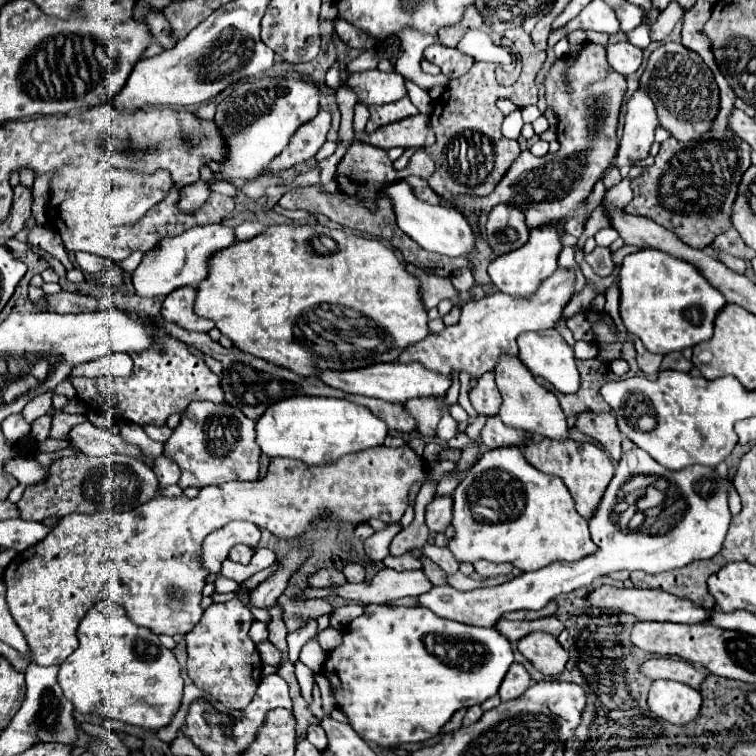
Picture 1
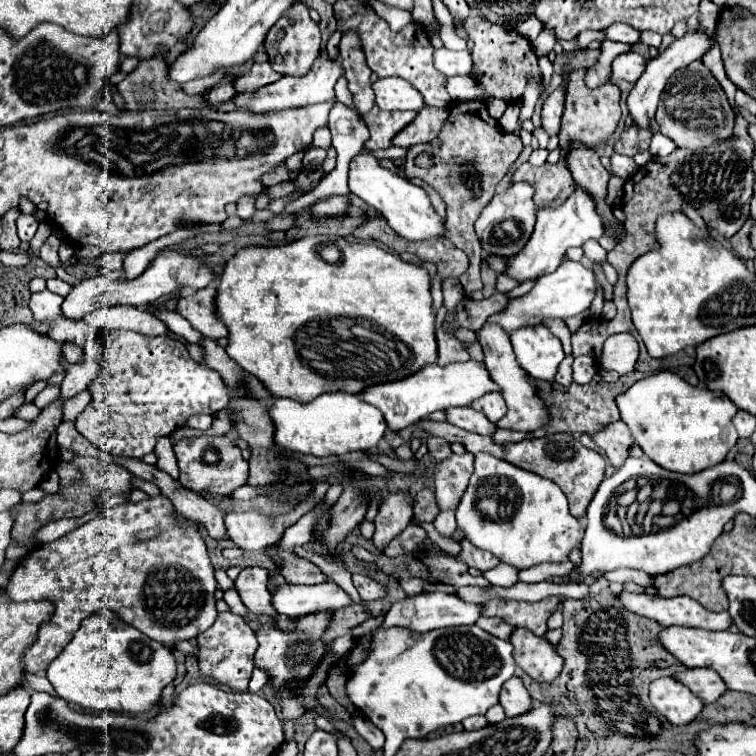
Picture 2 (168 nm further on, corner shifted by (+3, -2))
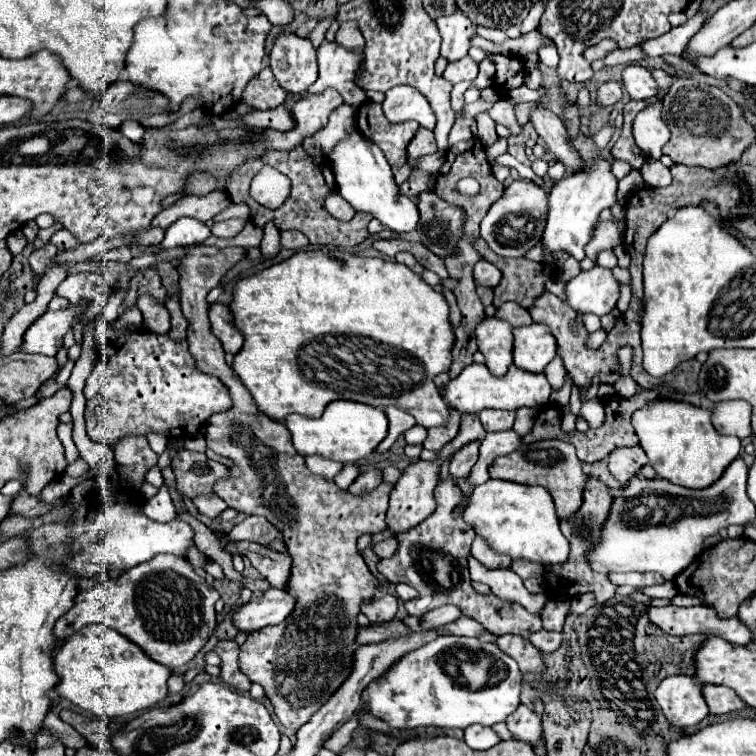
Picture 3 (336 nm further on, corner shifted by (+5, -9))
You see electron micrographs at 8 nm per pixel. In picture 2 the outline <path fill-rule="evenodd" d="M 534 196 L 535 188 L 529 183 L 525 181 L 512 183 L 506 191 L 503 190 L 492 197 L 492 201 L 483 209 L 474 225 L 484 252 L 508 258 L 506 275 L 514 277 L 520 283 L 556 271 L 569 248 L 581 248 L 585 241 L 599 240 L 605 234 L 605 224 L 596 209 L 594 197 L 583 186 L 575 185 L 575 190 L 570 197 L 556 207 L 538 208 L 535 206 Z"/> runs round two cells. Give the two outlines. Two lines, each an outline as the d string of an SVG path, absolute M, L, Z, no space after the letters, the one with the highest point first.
M525 181L515 182L506 190L497 193L483 209L474 229L481 241L484 252L504 258L518 255L529 242L536 224L538 207L534 203L535 188Z
M575 185L573 193L561 205L538 208L533 234L518 255L508 258L506 275L523 283L556 271L569 248L581 248L589 239L599 240L605 234L604 226L594 197L583 186Z

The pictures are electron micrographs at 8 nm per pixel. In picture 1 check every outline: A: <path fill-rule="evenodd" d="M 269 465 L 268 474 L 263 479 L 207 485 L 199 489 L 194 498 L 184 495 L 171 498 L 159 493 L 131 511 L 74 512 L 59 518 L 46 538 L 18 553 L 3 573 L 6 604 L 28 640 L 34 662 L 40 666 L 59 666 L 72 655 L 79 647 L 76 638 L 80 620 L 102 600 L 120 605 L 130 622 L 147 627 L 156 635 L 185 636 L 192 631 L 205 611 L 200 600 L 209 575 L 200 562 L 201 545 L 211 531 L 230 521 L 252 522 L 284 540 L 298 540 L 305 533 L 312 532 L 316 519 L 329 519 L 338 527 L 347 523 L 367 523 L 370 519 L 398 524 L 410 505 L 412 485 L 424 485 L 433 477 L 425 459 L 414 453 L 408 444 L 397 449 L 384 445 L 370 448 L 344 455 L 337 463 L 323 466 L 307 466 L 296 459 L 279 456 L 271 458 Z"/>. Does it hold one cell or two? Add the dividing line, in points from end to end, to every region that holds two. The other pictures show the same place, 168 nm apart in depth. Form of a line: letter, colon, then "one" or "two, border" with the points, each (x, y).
A: one

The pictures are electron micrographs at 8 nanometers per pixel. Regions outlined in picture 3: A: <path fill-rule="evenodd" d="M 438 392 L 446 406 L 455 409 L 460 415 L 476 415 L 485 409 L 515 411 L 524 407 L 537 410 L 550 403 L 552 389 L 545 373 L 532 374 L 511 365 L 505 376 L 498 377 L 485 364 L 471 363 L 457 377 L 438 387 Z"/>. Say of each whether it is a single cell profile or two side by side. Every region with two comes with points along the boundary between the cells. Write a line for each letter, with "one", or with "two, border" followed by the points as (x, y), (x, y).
A: one

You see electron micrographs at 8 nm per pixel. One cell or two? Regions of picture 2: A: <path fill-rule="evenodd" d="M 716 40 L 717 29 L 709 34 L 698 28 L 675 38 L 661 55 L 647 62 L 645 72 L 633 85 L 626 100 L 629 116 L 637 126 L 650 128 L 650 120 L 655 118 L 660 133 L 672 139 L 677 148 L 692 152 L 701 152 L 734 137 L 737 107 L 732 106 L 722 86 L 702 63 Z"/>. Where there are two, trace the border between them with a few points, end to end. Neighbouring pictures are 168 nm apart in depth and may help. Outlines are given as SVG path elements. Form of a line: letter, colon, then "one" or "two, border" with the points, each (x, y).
A: two, border (701, 60), (695, 60), (685, 67), (681, 67), (667, 81), (658, 100), (654, 117)

